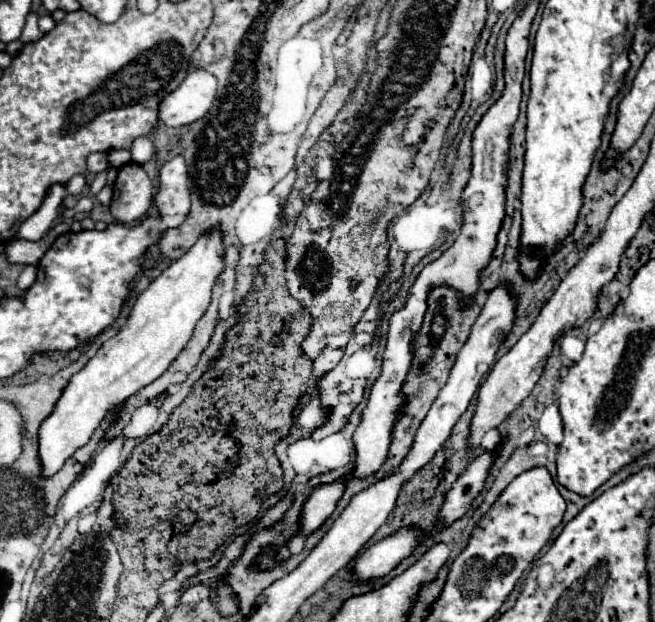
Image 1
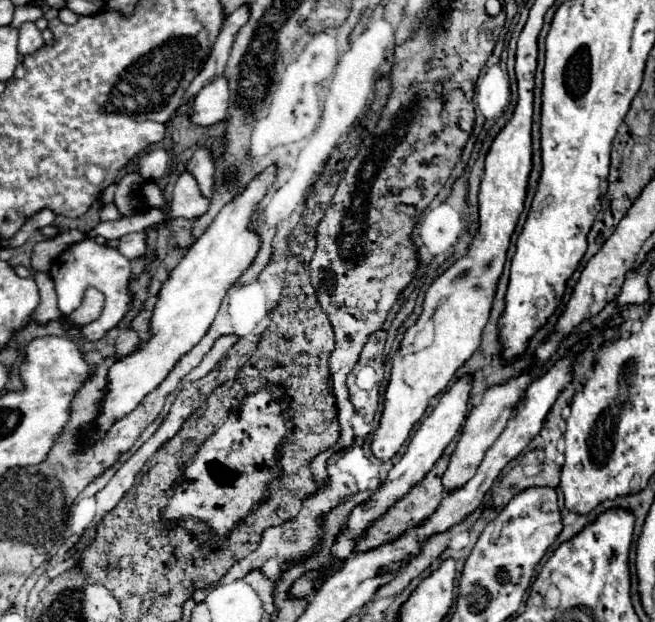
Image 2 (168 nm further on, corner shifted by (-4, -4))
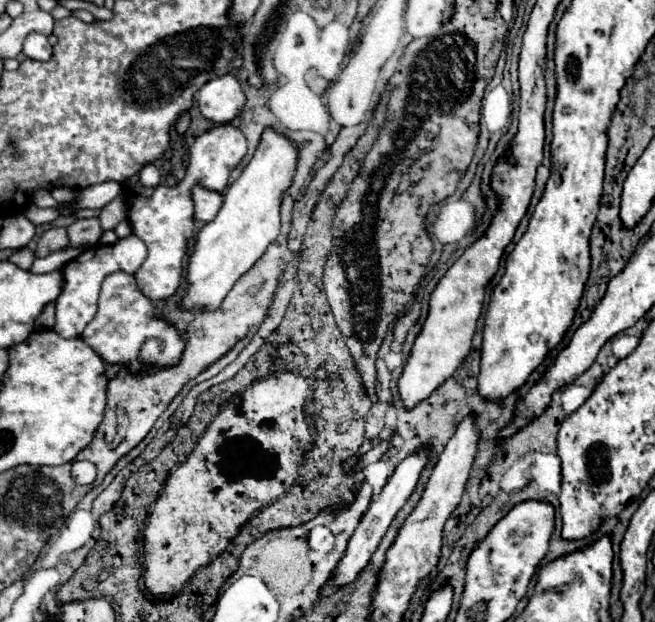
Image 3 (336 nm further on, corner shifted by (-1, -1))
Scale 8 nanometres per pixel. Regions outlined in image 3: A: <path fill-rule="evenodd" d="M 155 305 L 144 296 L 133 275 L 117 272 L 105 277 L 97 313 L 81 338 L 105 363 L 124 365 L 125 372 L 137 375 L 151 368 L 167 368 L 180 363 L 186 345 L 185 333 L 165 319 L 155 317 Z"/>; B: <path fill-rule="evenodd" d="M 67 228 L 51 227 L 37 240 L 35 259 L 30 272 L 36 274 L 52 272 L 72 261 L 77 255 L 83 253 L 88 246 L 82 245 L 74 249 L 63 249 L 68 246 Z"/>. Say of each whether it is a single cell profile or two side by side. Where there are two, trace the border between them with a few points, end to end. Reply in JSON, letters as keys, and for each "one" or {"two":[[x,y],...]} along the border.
{"A":"one","B":{"two":[[62,250],[55,250],[45,256],[35,257]]}}

